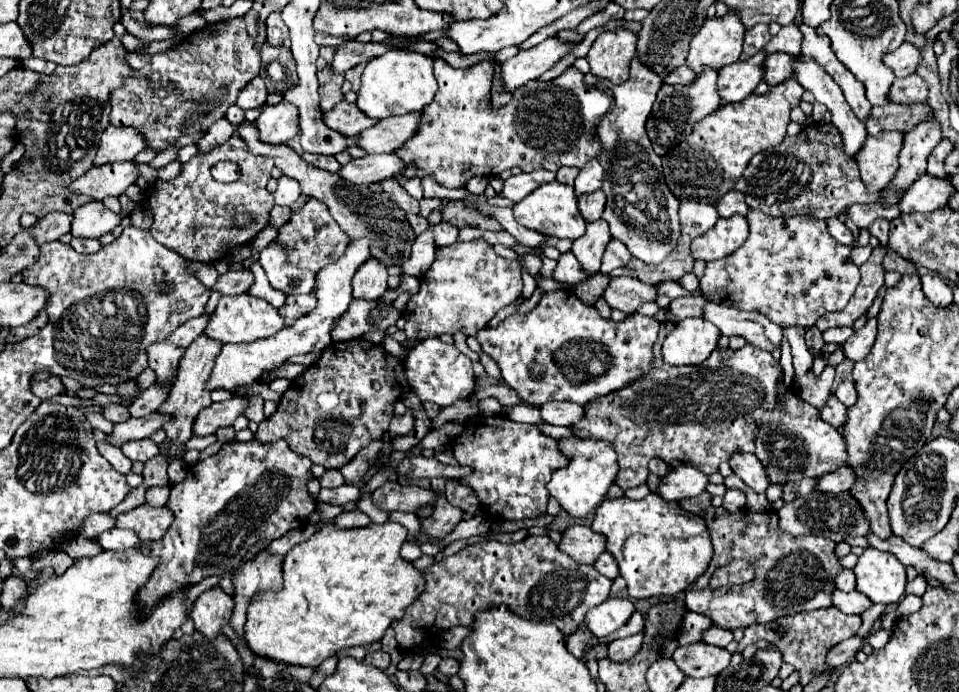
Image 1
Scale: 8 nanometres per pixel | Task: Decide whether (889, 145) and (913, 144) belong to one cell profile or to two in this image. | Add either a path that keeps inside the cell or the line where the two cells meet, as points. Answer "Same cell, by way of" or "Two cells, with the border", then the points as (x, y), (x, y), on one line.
Two cells, with the border (881, 192), (889, 184), (889, 181), (894, 179), (894, 176), (898, 171), (898, 156), (901, 150), (902, 142), (904, 141), (904, 135)

